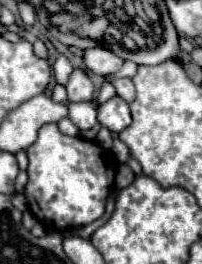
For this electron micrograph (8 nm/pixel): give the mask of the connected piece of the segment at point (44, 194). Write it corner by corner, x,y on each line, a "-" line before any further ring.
46,124
40,128
38,140
28,148
28,158
28,184
24,196
30,212
42,224
56,230
72,230
104,216
108,194
114,188
116,164
108,164
108,156
98,144
80,136
66,136
56,124

